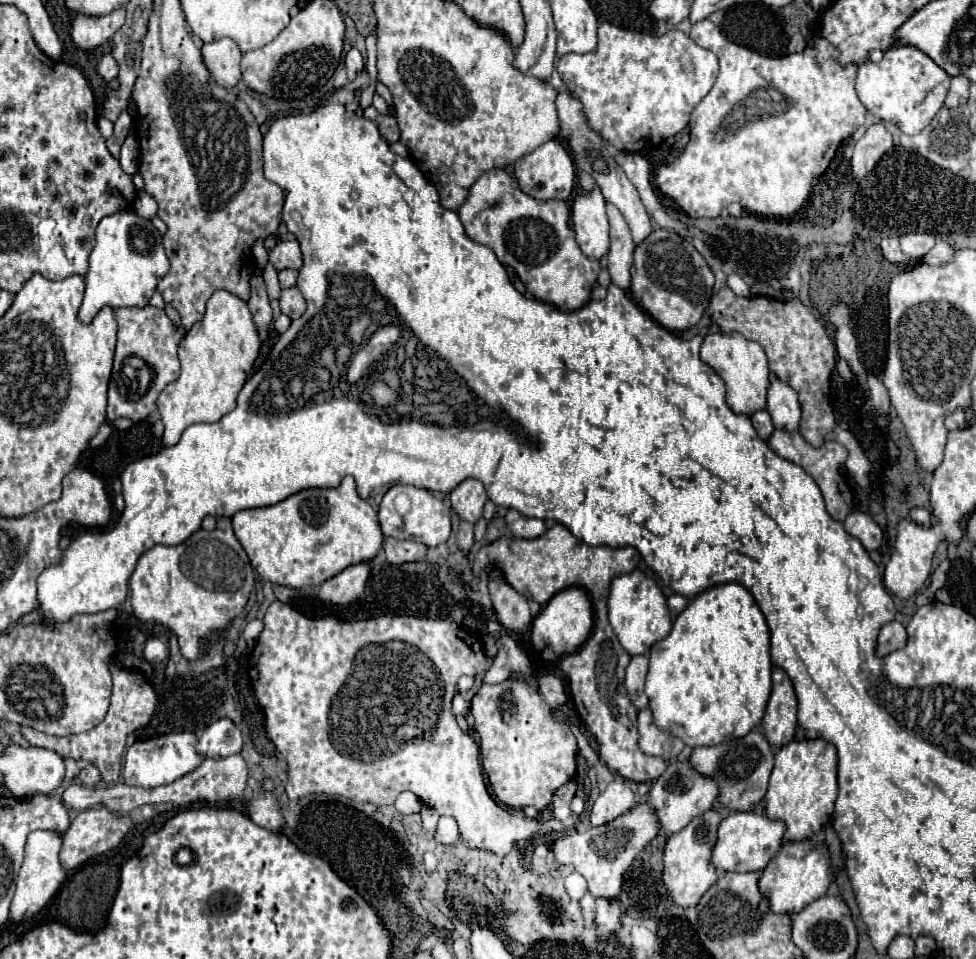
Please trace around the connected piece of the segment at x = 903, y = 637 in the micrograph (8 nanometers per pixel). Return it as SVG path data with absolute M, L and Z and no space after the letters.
M891 621L881 627L877 637L877 657L887 657L891 651L901 649L907 643L907 631L899 621Z

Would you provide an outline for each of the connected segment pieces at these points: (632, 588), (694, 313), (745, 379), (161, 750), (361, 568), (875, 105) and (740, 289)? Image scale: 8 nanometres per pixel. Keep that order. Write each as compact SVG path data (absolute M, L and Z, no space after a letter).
M639 569L611 579L607 607L609 607L609 623L629 655L647 653L647 649L651 649L655 641L661 641L671 631L671 617L663 591L651 577L647 577Z
M655 229L635 247L631 293L635 301L665 329L685 331L701 319L713 293L713 273L691 241L667 229Z
M709 333L701 345L701 361L707 363L727 385L727 405L735 413L751 415L759 409L765 409L765 395L769 385L767 357L759 343L745 339L741 333Z
M169 733L151 741L139 741L135 743L123 763L123 777L127 785L137 787L157 787L177 781L179 777L191 773L203 759L195 753L195 741L197 737L193 733Z
M361 561L347 567L339 575L327 579L319 589L319 599L333 605L347 605L363 595L367 577L371 573L371 561Z
M899 45L885 51L879 63L867 63L859 67L857 95L867 111L875 115L875 119L895 123L905 135L917 135L943 107L949 81L951 77L923 51L913 45Z
M731 273L731 275L727 277L727 285L729 285L737 295L741 295L741 297L747 297L747 295L749 295L749 285L747 285L737 273Z

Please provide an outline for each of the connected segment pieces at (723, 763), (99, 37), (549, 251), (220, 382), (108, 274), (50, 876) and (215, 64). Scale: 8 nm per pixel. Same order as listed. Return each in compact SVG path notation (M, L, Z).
M751 729L745 737L727 741L721 745L695 747L691 753L691 765L699 773L713 777L719 783L719 801L733 811L749 811L767 793L767 781L773 771L773 749L767 737L759 729Z
M125 7L115 9L103 17L79 15L71 27L71 39L79 49L95 49L113 37L125 23Z
M503 169L485 171L469 189L467 201L457 209L467 237L491 247L497 259L517 273L535 299L563 311L575 311L589 301L601 265L597 259L587 257L575 243L569 213L567 201L537 201L523 193L517 179Z
M217 289L207 301L205 317L187 331L179 345L179 379L169 383L157 399L165 423L165 445L175 445L185 427L197 421L219 421L235 407L237 393L253 369L259 347L259 331L247 303L225 289Z
M133 209L107 215L99 221L95 231L95 247L89 257L89 271L85 275L87 289L79 309L79 319L91 323L97 311L105 305L117 307L143 307L149 303L159 279L169 271L169 259L163 249L161 233L149 219L139 217Z
M33 831L27 837L25 847L25 861L21 865L19 877L17 877L17 891L11 901L11 921L23 923L27 919L33 919L57 893L65 879L65 871L59 863L59 849L61 849L61 837L51 831Z
M223 37L223 39L217 39L217 41L211 41L211 43L203 43L201 47L201 53L203 53L203 61L211 73L211 79L227 89L235 87L241 79L241 49L239 45L229 39L229 37Z

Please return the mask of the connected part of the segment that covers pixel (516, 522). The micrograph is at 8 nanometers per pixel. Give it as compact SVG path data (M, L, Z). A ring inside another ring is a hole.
M509 509L507 511L505 523L513 531L513 535L515 537L521 537L521 539L535 539L535 537L541 537L547 531L545 529L545 523L541 519L521 517L515 509Z

